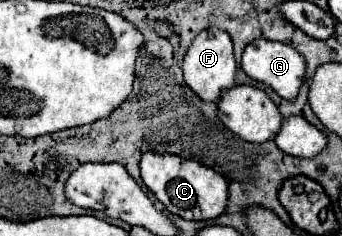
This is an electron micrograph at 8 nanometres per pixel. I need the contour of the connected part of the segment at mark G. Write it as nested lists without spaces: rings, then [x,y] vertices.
[[[256,39],[250,45],[246,45],[242,53],[242,71],[254,81],[272,87],[282,99],[294,99],[300,89],[300,77],[304,75],[304,59],[290,45],[268,39]]]

